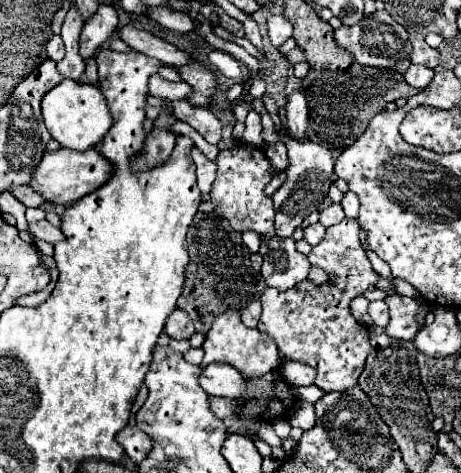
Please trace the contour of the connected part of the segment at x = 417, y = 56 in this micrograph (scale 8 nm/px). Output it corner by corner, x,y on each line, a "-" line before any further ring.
409,31
411,35
411,43
413,43
413,53
411,53
411,63
421,63
421,65
427,65
427,67
437,67
441,63
441,57
439,57
439,51
437,49
431,49
427,43
425,43
425,37
423,35
417,35
413,31

